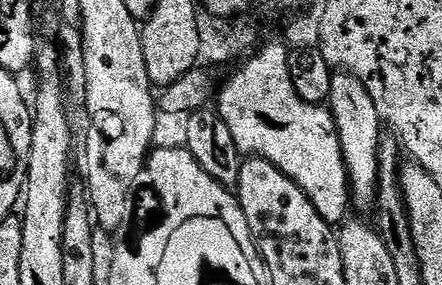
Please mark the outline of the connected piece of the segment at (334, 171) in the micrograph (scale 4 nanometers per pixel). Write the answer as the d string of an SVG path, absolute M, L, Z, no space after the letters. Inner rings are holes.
M225 82L222 89L218 91L218 99L220 95L220 107L218 106L218 114L223 119L225 125L229 127L230 136L233 137L234 145L237 146L241 156L255 157L265 159L268 163L281 171L286 177L290 177L299 185L306 193L306 197L314 205L314 209L318 209L318 213L328 222L329 225L338 225L345 222L344 214L348 211L348 199L350 200L350 186L348 179L347 165L344 163L343 150L339 143L339 133L336 131L335 121L332 120L332 114L329 108L324 105L308 103L300 95L296 99L292 99L292 95L276 95L276 103L272 103L272 95L268 95L268 87L272 87L272 91L288 91L288 87L284 87L284 83L252 83L252 87L256 87L256 91L248 91L248 87L244 87L244 83L227 83Z

